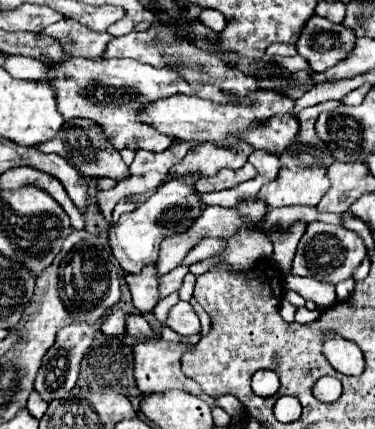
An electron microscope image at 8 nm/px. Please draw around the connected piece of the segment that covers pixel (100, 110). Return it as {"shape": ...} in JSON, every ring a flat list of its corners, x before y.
{"shape":[[70,59,64,63,54,63,52,65,52,77,48,79,50,85,56,89,56,99,58,99,58,111,66,121,74,117,86,117,96,121,110,143,120,151,124,147,130,149,148,149,154,153,166,151,172,143,174,137,166,137,164,133,158,133,154,125,140,123,138,117,142,115,142,109,150,105,152,101,160,101,172,95,196,95,202,99,210,99,216,103,248,103,248,99,242,99,234,93,226,93,214,85,196,85,188,83,184,77,180,77,174,69,168,67,150,67,146,63,134,61,134,59]]}

